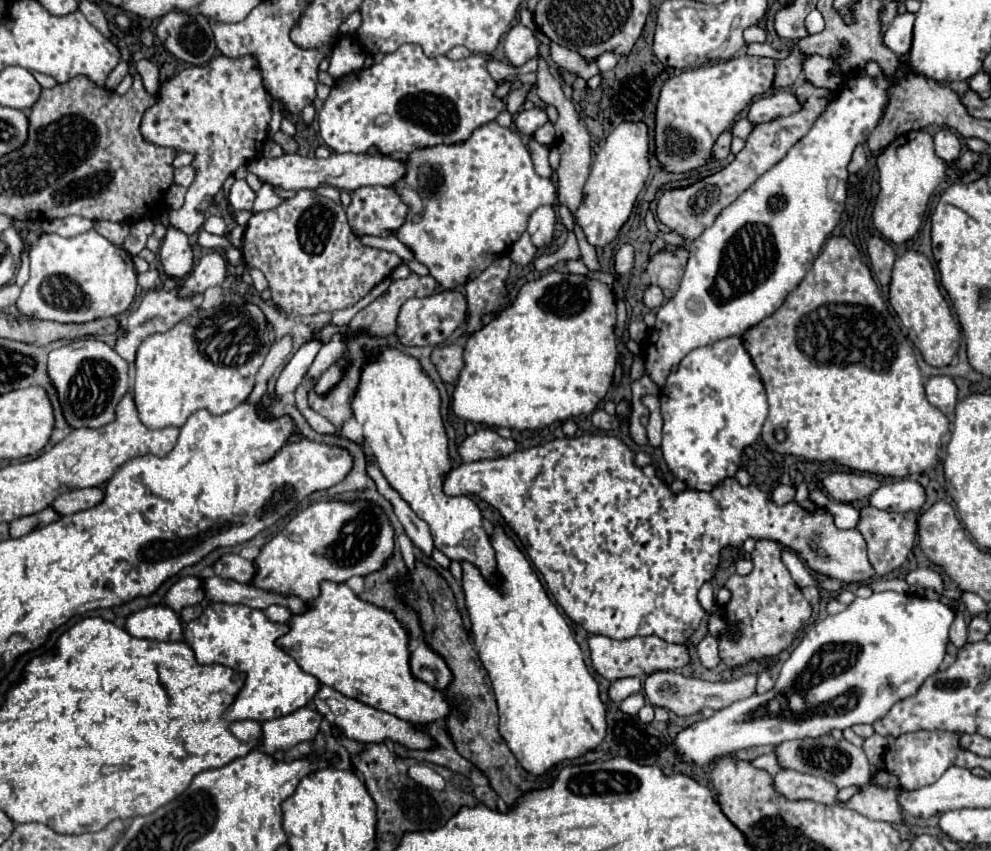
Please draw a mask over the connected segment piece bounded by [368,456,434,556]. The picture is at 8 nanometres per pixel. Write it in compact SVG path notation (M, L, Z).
M370 456L368 458L368 474L374 478L376 486L378 486L378 492L382 496L386 496L392 506L394 506L394 512L398 516L398 520L402 522L404 530L406 530L406 536L414 542L414 546L418 546L426 556L432 556L432 550L434 550L434 544L432 544L432 534L430 534L430 528L424 520L420 520L412 508L398 496L398 492L394 488L390 488L390 484L386 482L386 478L382 476L382 472L378 470L374 458Z

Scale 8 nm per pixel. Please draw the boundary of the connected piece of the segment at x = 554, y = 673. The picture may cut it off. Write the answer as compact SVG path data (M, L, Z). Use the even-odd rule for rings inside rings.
M496 528L492 536L492 546L496 550L498 574L502 580L500 590L492 588L480 576L476 566L462 562L462 588L466 594L466 608L472 622L474 646L492 680L492 688L498 700L502 738L506 740L508 748L514 752L522 768L526 768L534 776L542 776L556 764L580 758L596 750L604 742L608 728L606 706L600 700L598 684L584 664L582 650L576 644L570 626L544 592L536 572L530 568L524 554L514 546L514 542L504 534L502 528Z

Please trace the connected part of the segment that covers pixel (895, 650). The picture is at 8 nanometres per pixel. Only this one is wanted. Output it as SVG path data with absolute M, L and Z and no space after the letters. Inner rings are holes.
M898 592L856 598L844 612L826 616L808 630L782 664L772 690L734 702L708 720L694 722L676 736L674 746L684 762L692 760L704 766L752 746L778 746L786 740L820 738L830 736L832 730L874 724L896 702L914 696L922 682L938 670L946 656L952 620L954 610L940 600ZM772 700L780 704L778 716L766 714Z

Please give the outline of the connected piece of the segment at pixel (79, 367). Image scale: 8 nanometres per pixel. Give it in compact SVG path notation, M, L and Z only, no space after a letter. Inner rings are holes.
M82 338L74 340L48 356L48 372L58 388L64 416L72 428L100 428L114 420L114 408L128 390L128 364L108 344Z

